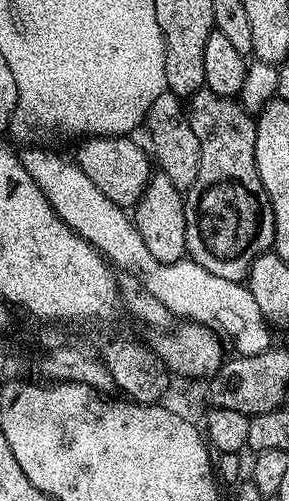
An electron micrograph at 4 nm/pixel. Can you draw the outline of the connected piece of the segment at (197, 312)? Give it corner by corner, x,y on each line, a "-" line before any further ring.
32,144
19,147
17,154
24,170
44,191
50,205
57,207
61,198
68,197
65,221
69,228
97,248
116,268
118,266
134,276
142,275
140,283
168,308
174,318
195,324
209,322
223,337
234,336
233,351
240,356
260,354
272,347
269,336
272,329
260,314
260,306
256,306
256,298
252,298
245,283
208,274
204,266
189,258
158,264
156,258
148,254
144,242
140,242
131,215
105,197
75,161

